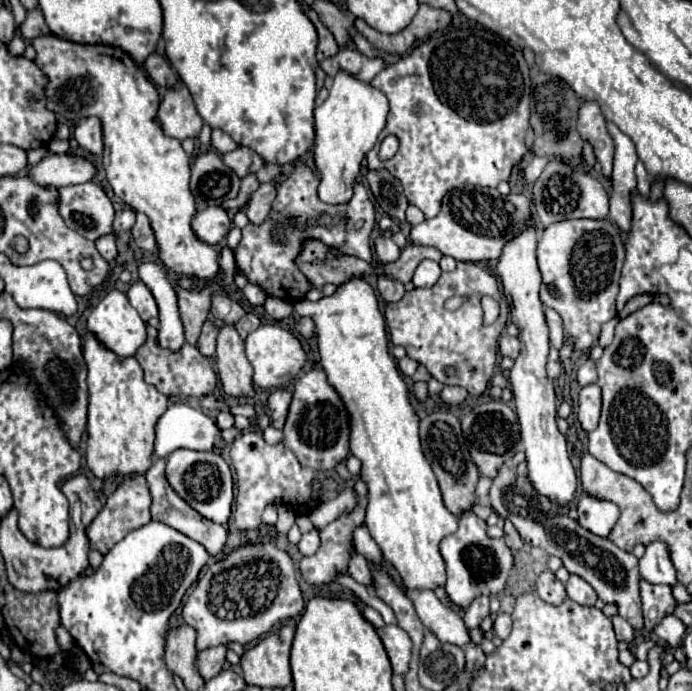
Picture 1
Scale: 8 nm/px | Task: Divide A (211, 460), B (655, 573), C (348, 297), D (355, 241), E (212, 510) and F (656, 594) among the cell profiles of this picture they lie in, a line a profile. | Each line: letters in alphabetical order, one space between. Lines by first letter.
A E
B
C
D
F

